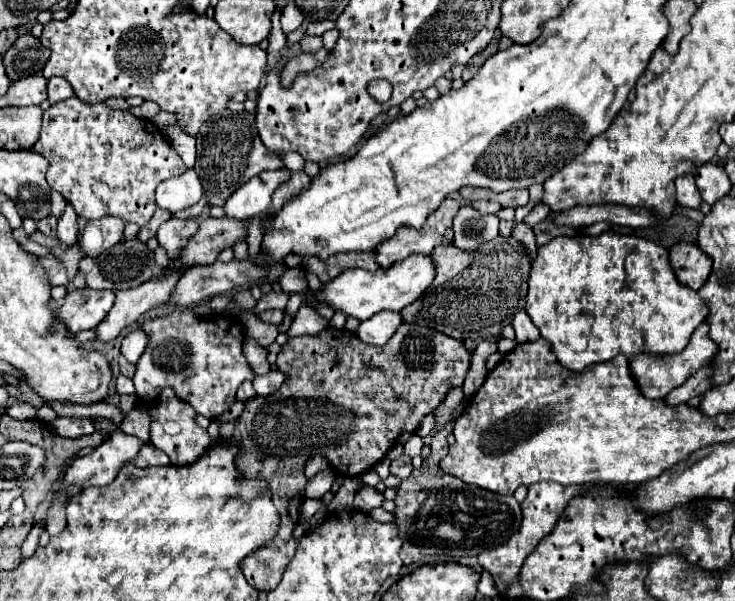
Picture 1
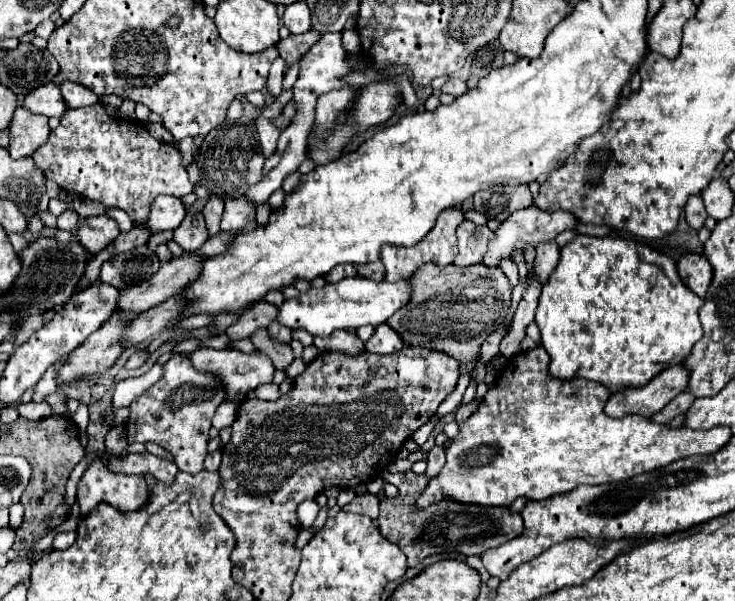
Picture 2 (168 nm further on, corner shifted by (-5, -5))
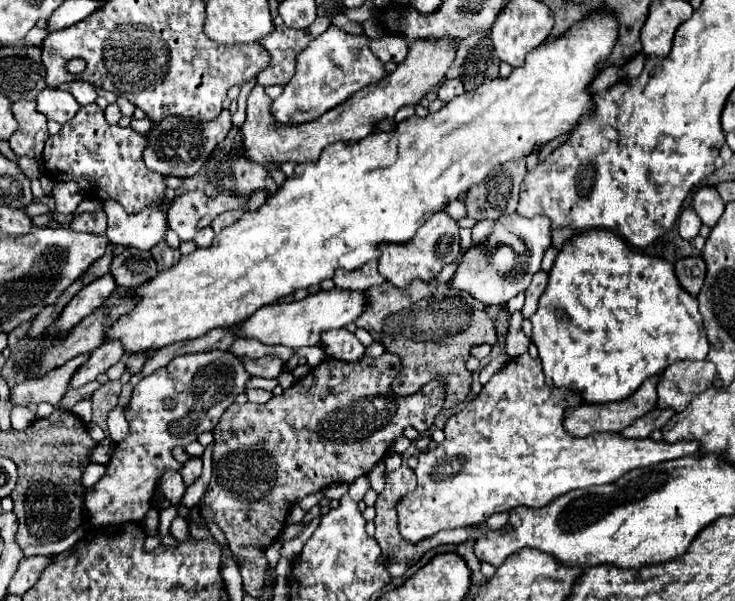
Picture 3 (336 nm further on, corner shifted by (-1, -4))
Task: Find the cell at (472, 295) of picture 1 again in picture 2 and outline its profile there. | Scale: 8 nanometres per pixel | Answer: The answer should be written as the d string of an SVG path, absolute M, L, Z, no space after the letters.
M425 263L421 265L421 269L417 269L417 273L413 273L409 283L411 283L409 303L401 307L393 317L389 317L387 325L401 335L405 345L421 345L433 351L441 351L449 357L455 357L459 363L475 363L479 359L483 341L501 325L511 303L511 287L505 273L485 265L471 265L465 269L447 265L441 269L437 265Z

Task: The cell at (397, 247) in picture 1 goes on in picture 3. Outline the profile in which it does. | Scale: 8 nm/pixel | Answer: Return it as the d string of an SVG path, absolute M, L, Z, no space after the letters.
M437 212L433 214L419 230L417 236L413 236L413 240L405 242L405 244L391 244L385 246L381 244L381 256L379 256L379 274L393 282L395 286L405 286L409 284L409 280L421 278L421 280L433 280L445 264L449 264L449 260L453 260L453 256L457 256L457 248L459 248L459 226L457 222L447 216L445 212Z

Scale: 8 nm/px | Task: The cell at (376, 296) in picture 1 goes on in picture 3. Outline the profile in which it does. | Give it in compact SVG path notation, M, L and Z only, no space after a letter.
M321 290L317 294L309 294L299 302L269 304L265 308L259 308L253 316L249 316L249 320L239 324L235 332L239 332L245 338L257 338L263 344L283 344L289 348L315 346L319 344L323 332L333 328L345 328L347 324L355 322L361 316L361 312L365 312L367 304L369 300L365 292L359 290Z

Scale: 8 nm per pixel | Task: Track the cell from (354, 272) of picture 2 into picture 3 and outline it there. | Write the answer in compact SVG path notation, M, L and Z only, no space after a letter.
M369 262L365 268L353 270L353 272L345 272L343 268L339 268L333 276L333 282L337 288L343 290L367 290L375 284L383 284L385 278L377 272L377 262Z

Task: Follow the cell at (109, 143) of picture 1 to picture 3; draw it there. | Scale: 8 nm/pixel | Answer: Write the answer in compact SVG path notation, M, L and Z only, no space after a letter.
M97 104L81 106L69 124L61 126L61 132L51 136L43 150L45 172L53 180L75 182L85 196L95 200L117 200L125 212L137 214L151 202L163 198L167 184L165 176L149 170L143 162L143 150L147 138L133 128L107 124L103 110Z

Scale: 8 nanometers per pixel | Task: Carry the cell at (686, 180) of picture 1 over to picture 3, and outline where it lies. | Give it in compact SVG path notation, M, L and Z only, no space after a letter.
M685 208L683 214L679 216L679 234L685 240L693 240L699 234L699 228L701 228L701 220L697 212L693 208Z

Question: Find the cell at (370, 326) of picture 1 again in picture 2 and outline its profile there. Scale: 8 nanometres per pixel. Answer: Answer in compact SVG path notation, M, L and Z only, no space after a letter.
M379 325L373 333L373 337L365 343L369 353L379 353L379 355L387 355L387 353L395 353L403 347L403 341L399 337L399 333L395 333L393 329L389 329L387 325Z

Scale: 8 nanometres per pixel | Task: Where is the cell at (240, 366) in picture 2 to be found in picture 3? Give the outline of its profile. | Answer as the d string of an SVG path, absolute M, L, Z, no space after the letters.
M265 356L259 360L241 358L241 362L251 376L259 376L259 378L277 378L277 374L283 370L283 360L273 356Z

